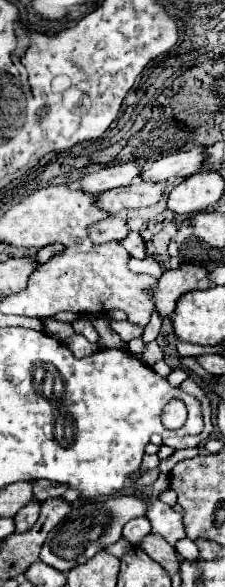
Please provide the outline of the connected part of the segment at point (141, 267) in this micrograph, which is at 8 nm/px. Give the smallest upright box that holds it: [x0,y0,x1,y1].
[129,257,163,279]

